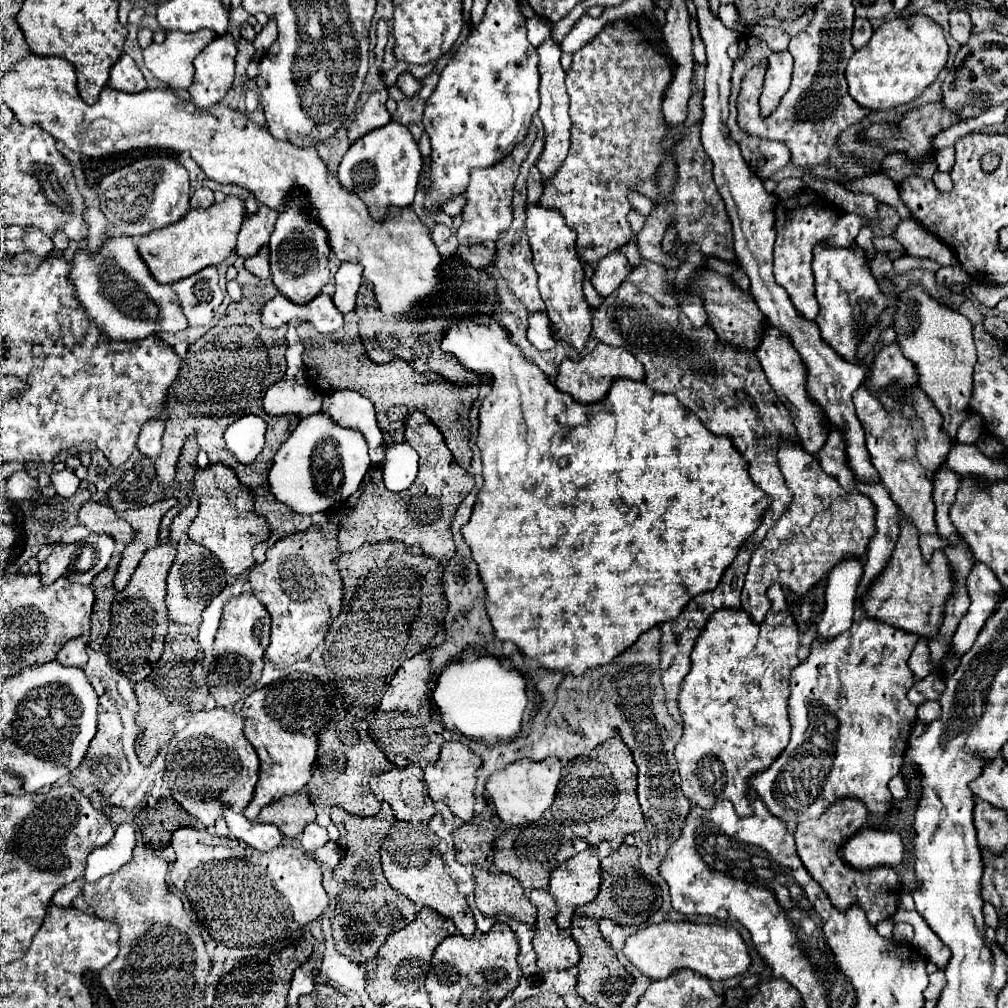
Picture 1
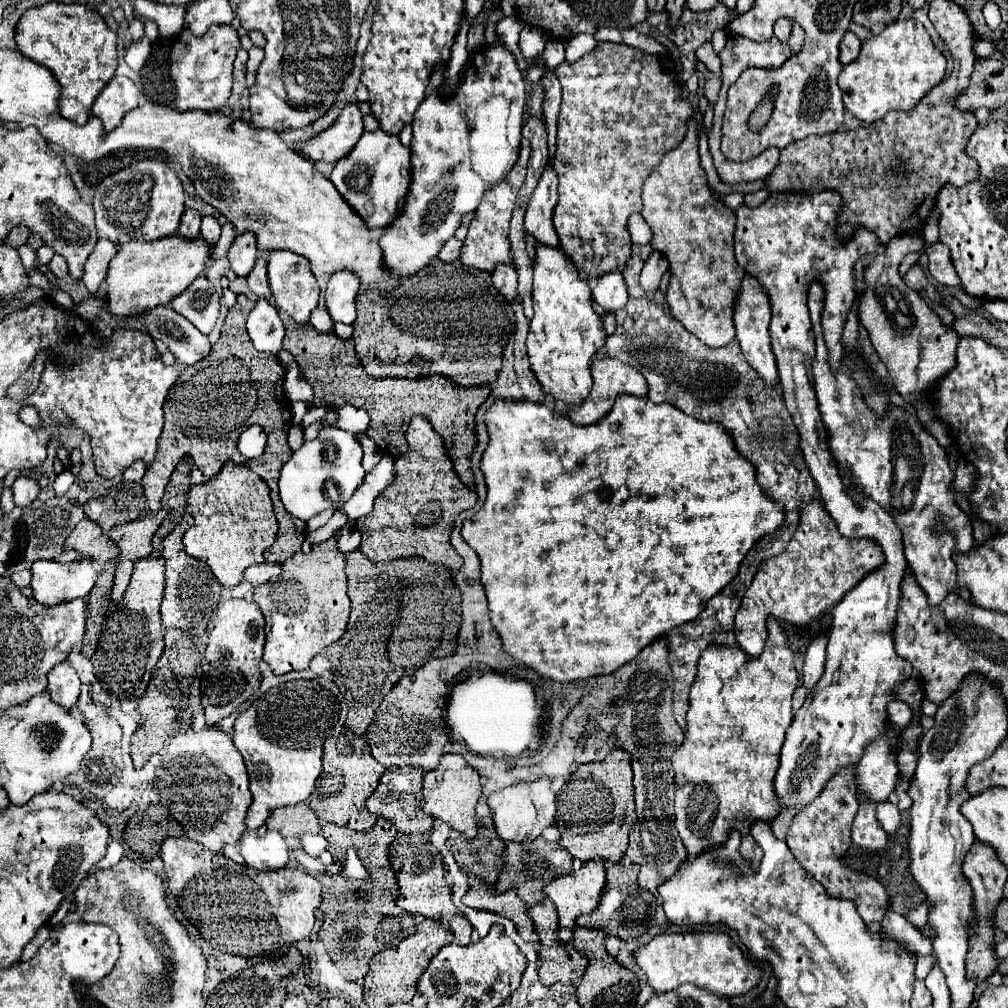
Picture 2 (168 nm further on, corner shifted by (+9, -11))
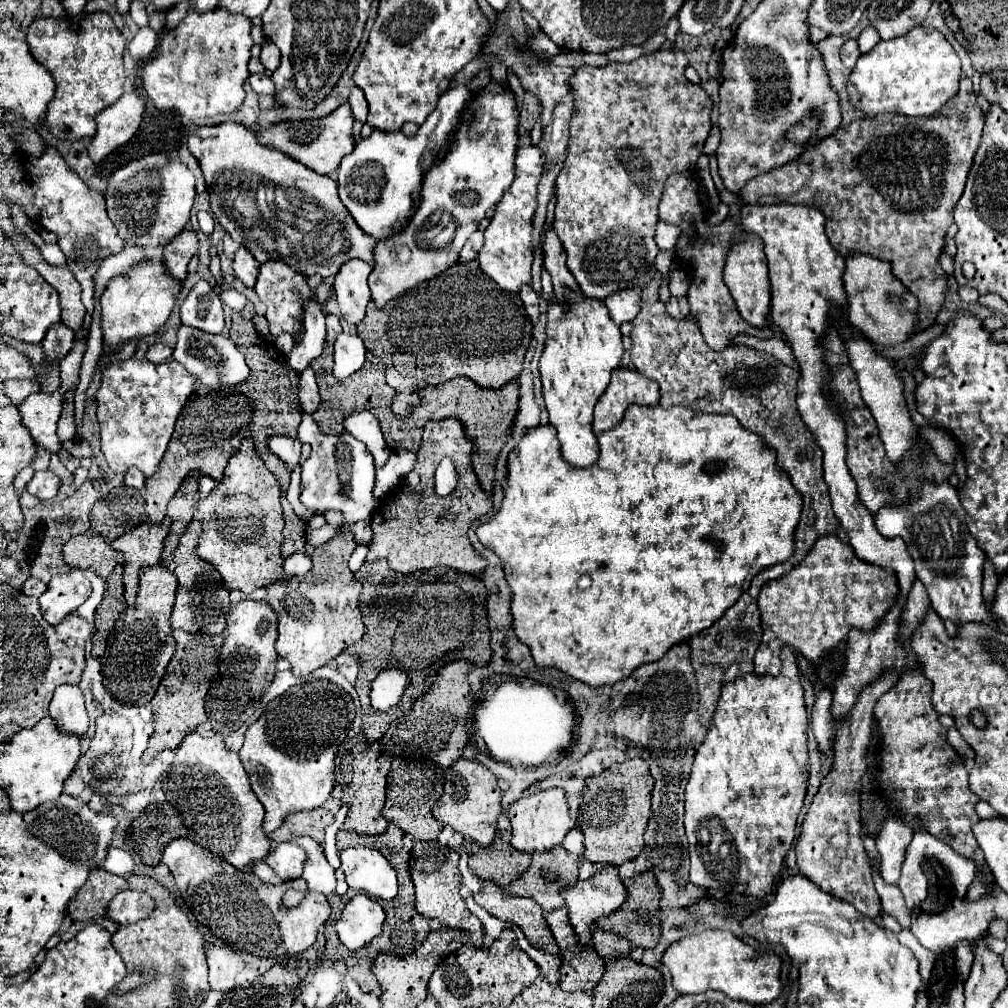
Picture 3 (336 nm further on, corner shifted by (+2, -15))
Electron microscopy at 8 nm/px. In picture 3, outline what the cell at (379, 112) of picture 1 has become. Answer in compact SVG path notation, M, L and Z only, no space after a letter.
M349 103L341 105L337 111L333 111L331 115L323 117L323 119L307 119L307 121L281 121L273 127L267 129L259 129L259 143L265 143L267 147L279 149L287 155L291 155L293 159L297 159L299 163L303 163L305 167L321 173L321 175L331 175L337 167L339 161L355 149L355 139L353 139L353 113Z

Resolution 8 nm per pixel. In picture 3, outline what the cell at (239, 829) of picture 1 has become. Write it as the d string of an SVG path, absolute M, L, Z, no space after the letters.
M287 841L281 845L273 845L269 855L263 859L283 881L297 879L303 873L303 861L305 861L305 851L297 847L295 843Z

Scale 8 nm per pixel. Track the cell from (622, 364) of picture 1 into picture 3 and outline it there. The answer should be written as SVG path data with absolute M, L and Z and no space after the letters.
M615 369L611 375L611 383L605 389L605 393L601 395L601 399L595 405L595 419L593 419L593 433L599 435L603 431L613 429L615 425L621 423L625 409L635 403L635 405L657 405L659 403L659 385L653 379L647 379L645 375L641 375L639 371L633 369Z

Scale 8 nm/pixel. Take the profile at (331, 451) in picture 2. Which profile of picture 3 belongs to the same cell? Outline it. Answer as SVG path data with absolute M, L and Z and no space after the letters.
M309 413L303 415L299 439L303 443L311 443L313 447L311 455L303 463L299 501L317 515L331 511L331 509L339 509L345 515L345 523L369 521L373 511L377 509L377 501L373 497L375 463L365 443L361 443L349 433L325 435L323 431L319 431L319 427L315 425Z

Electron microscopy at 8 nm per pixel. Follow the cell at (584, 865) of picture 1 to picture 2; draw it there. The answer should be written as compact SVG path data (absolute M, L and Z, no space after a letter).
M588 861L582 865L582 869L572 871L568 875L562 875L562 877L554 879L550 885L546 885L546 897L550 897L558 909L558 917L560 917L558 937L560 937L560 941L568 943L572 939L576 919L582 913L590 913L592 909L596 909L604 885L606 885L606 867L602 861Z

